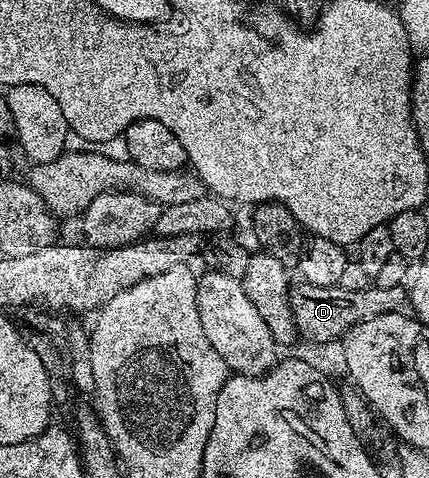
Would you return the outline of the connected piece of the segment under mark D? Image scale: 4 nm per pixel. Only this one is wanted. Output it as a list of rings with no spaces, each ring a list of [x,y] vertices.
[[[297,282],[290,287],[291,314],[295,318],[298,337],[313,344],[329,344],[340,341],[351,326],[363,322],[367,318],[375,318],[379,314],[396,312],[407,304],[407,292],[402,285],[378,288],[370,286],[363,290],[343,290],[340,286],[311,286]]]

